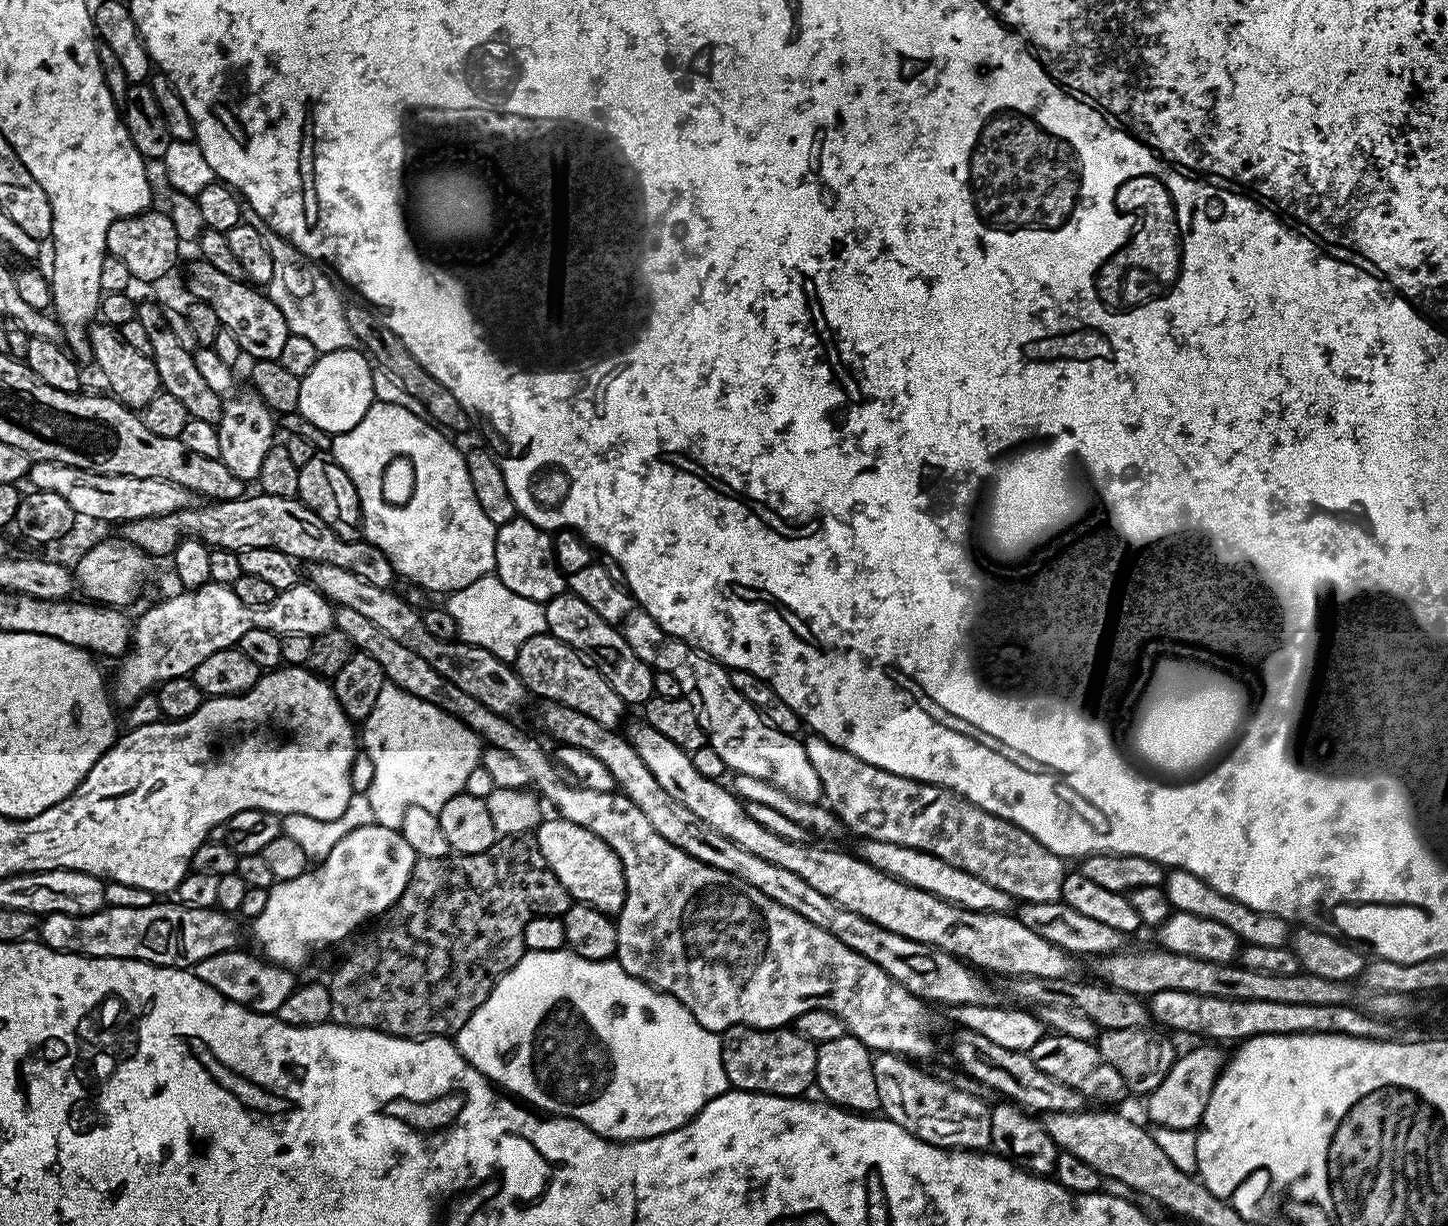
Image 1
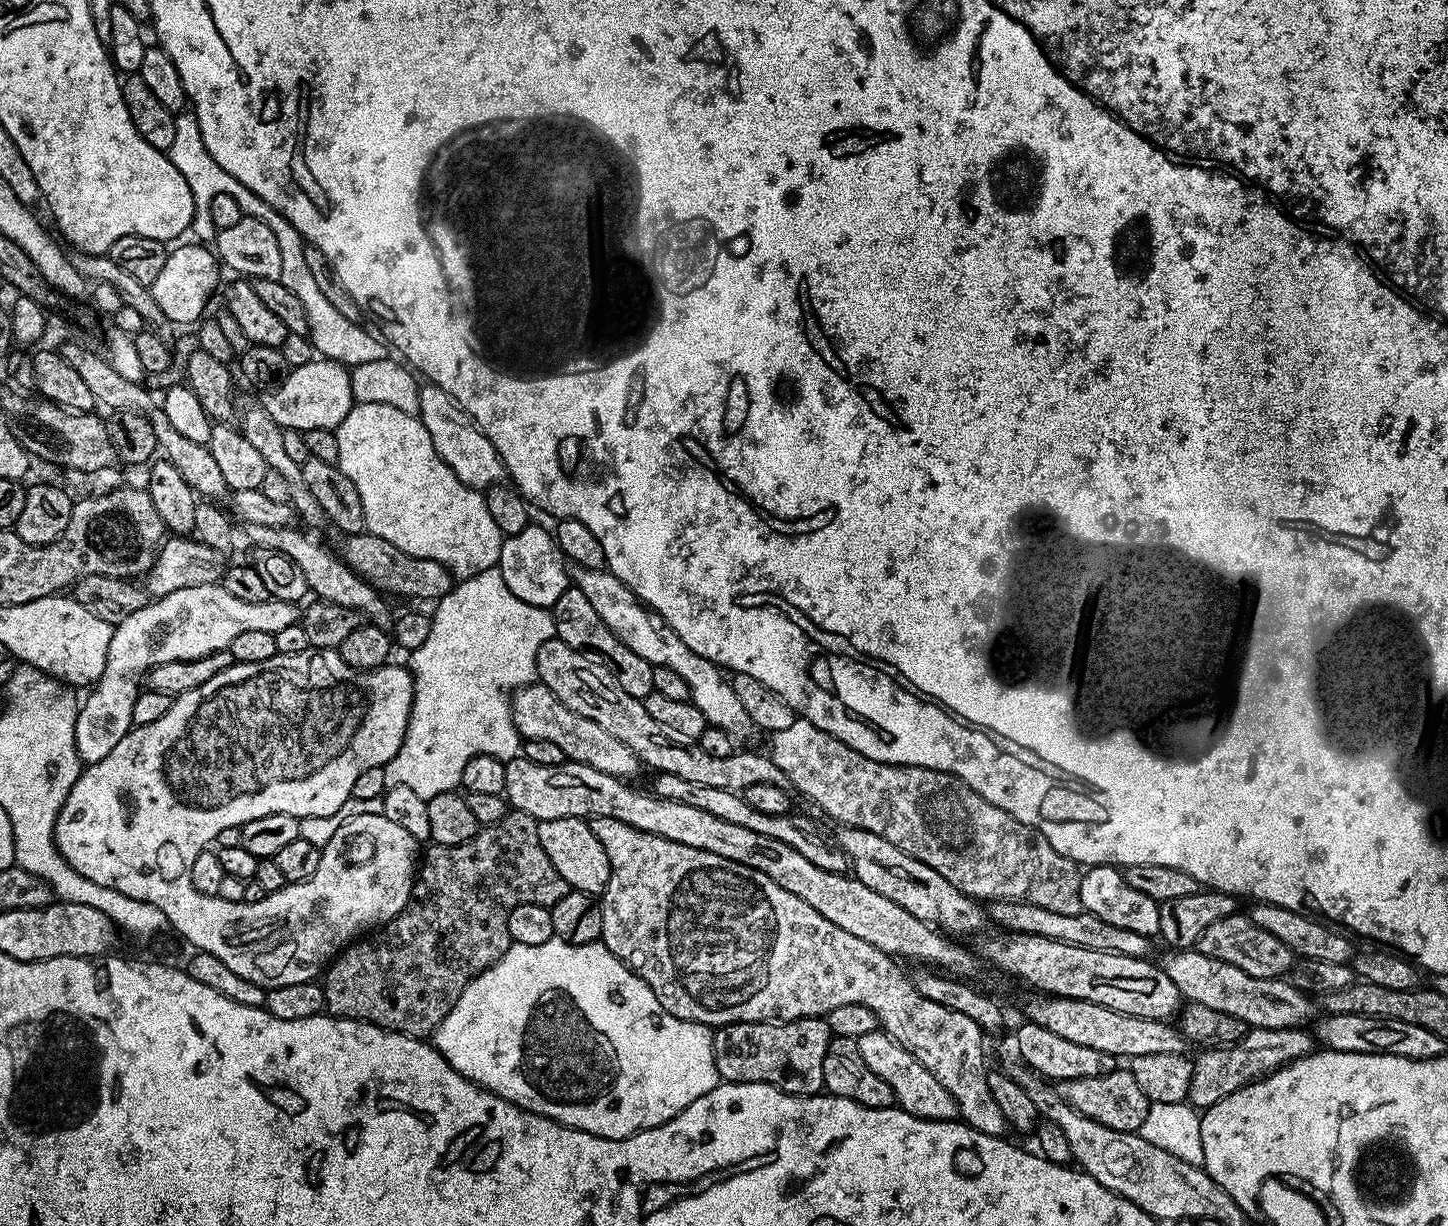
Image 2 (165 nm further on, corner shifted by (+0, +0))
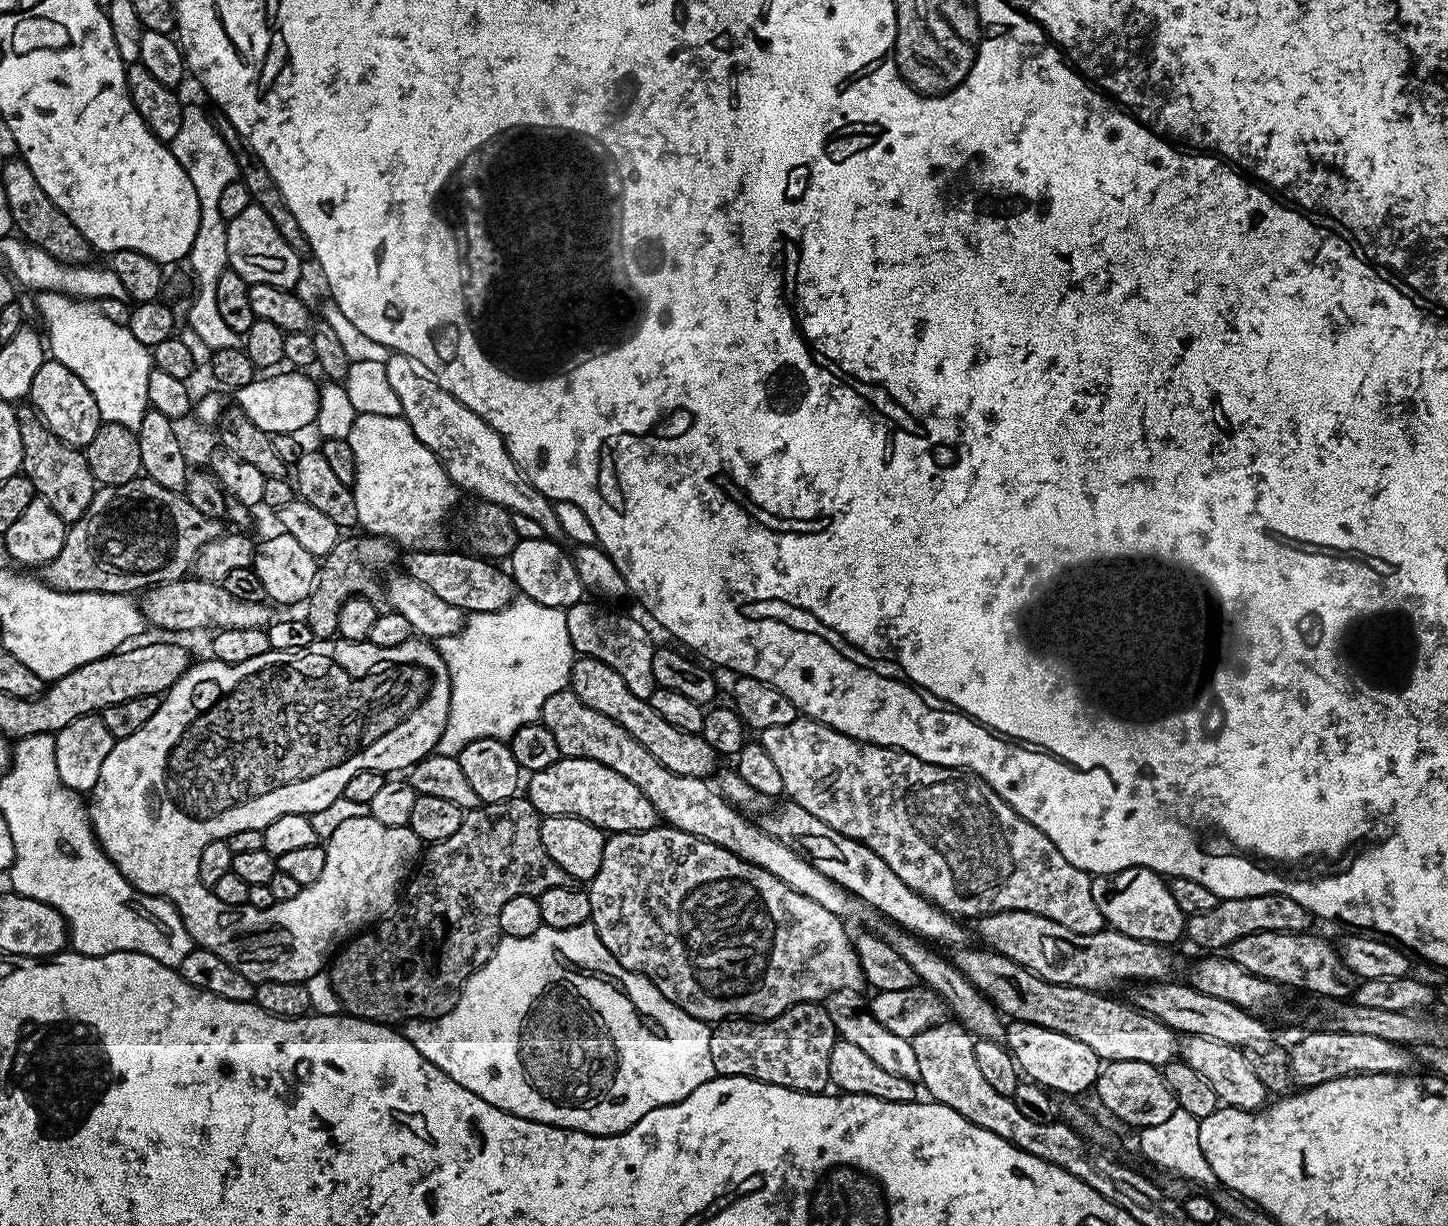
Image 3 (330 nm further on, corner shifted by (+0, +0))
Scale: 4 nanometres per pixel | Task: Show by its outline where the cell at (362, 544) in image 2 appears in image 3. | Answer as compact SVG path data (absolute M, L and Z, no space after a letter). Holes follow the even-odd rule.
M408 550L402 556L403 571L410 578L422 582L437 598L458 606L466 614L473 612L497 612L502 610L517 595L518 589L511 575L500 569L499 563L483 556L445 550Z

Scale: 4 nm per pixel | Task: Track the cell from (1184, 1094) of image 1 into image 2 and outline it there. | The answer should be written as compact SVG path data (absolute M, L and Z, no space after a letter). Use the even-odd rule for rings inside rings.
M1253 1028L1243 1040L1229 1048L1209 1047L1200 1057L1192 1060L1192 1077L1187 1103L1196 1110L1213 1108L1220 1100L1234 1094L1245 1084L1259 1080L1261 1076L1293 1064L1314 1051L1314 1036L1311 1031L1299 1028Z

